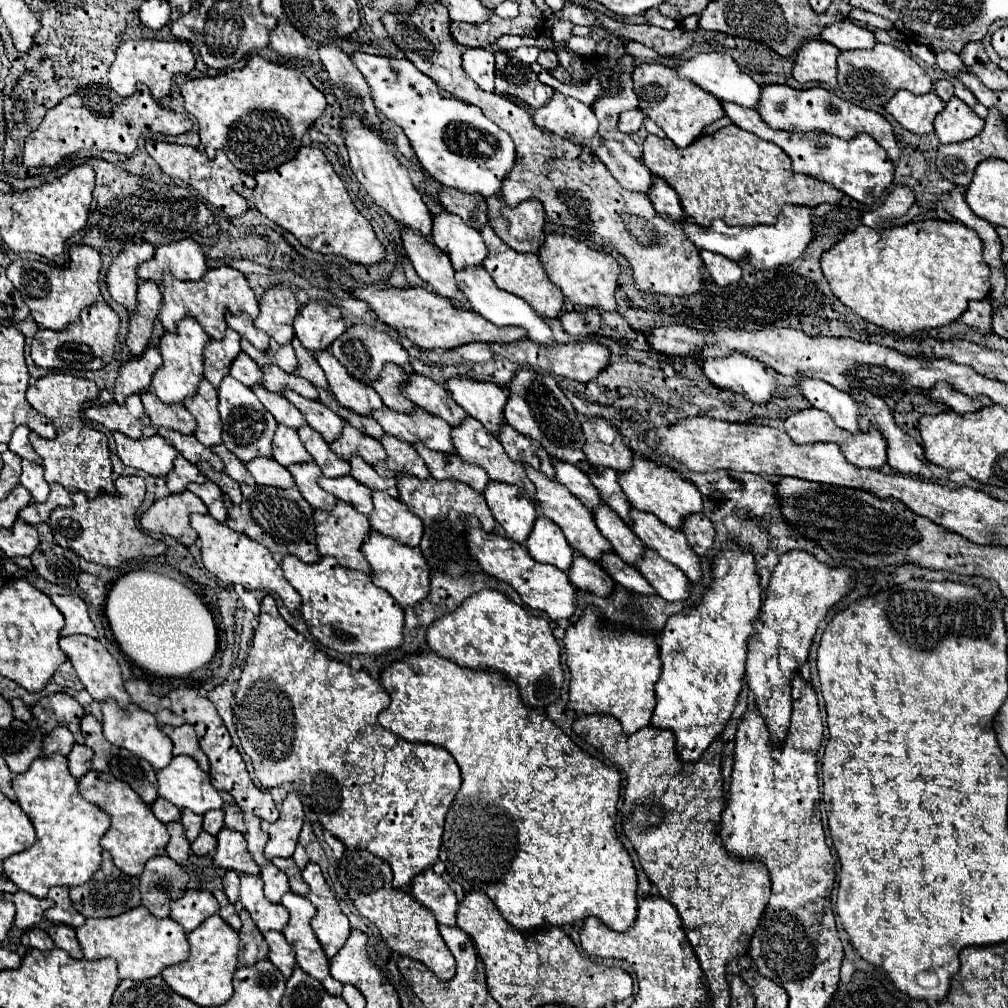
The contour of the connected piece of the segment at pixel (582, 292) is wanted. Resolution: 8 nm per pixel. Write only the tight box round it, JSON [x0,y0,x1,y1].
[538,232,620,312]

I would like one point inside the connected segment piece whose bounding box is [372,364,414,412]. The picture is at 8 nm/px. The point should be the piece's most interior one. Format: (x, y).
(388, 387)

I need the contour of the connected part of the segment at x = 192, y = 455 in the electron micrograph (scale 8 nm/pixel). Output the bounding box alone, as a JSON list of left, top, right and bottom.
[158,428,212,464]

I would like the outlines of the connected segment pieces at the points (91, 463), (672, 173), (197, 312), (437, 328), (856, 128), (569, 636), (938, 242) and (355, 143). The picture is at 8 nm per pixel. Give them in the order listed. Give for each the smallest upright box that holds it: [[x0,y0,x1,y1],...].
[[26,374,116,498],[642,124,844,226],[160,266,258,340],[354,286,526,348],[756,84,900,162],[564,610,662,734],[820,218,990,334],[342,116,432,236]]

